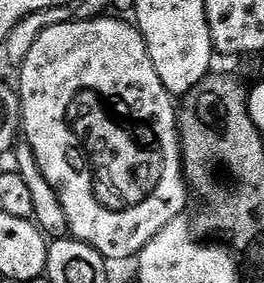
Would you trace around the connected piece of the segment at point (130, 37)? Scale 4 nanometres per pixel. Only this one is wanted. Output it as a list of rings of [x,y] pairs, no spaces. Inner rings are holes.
[[[111,17],[79,18],[45,28],[45,32],[37,36],[29,56],[25,56],[25,60],[18,67],[17,93],[21,111],[21,130],[25,135],[26,145],[30,146],[37,158],[43,158],[42,166],[47,166],[45,174],[51,174],[51,178],[67,178],[67,206],[71,206],[71,210],[79,210],[79,206],[83,206],[83,210],[91,210],[91,214],[71,214],[70,220],[67,221],[68,231],[73,232],[74,237],[79,241],[88,242],[98,254],[115,263],[123,262],[126,258],[134,259],[143,251],[145,244],[149,244],[149,240],[153,240],[153,236],[157,236],[157,232],[161,232],[161,228],[169,224],[169,220],[178,218],[184,213],[183,209],[187,206],[187,194],[189,198],[189,187],[183,172],[183,157],[179,151],[176,99],[165,88],[165,84],[161,84],[161,76],[157,76],[157,68],[153,68],[153,60],[149,60],[147,45],[139,27],[130,21],[122,22],[119,18]],[[87,162],[131,162],[131,214],[103,214],[103,206],[95,206],[95,198],[91,198],[91,206],[87,206],[87,194],[91,194],[91,190],[87,190],[87,186],[91,186],[91,178],[87,178]]]

